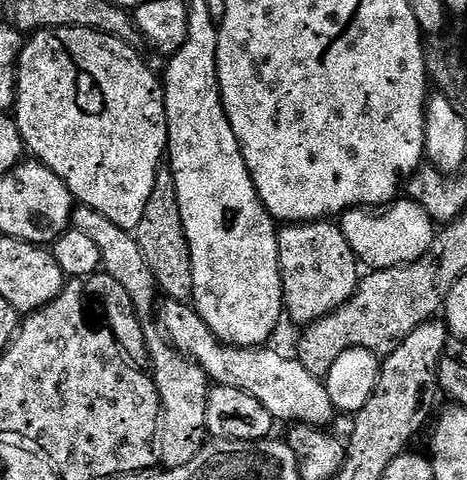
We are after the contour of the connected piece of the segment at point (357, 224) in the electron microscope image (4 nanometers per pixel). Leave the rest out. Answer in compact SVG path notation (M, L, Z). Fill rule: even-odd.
M396 199L382 211L372 212L367 207L349 209L338 218L337 224L348 240L349 247L355 252L356 259L371 271L401 267L421 259L421 255L425 255L425 251L429 251L429 247L435 242L437 232L437 223L427 214L425 207L421 207L418 201L410 199Z

